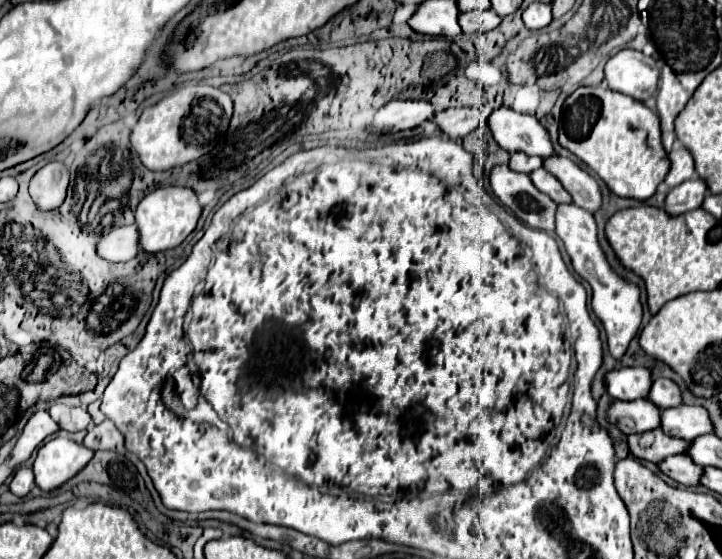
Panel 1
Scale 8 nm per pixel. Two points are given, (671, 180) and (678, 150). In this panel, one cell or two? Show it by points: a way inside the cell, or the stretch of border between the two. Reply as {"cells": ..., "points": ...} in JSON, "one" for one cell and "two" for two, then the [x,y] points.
{"cells":"one","points":[[679,165]]}

